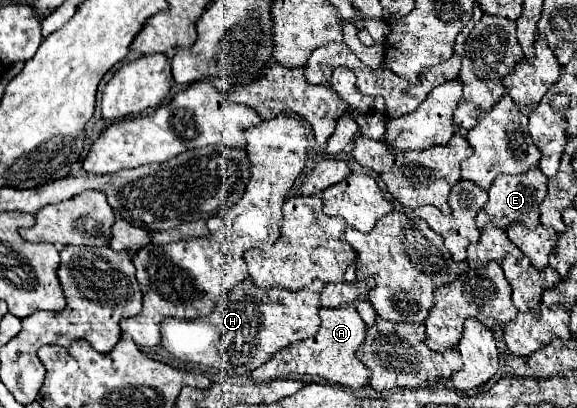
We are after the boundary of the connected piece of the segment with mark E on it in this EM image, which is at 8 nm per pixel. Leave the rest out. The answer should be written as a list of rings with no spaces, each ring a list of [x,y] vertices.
[[[539,167],[521,173],[521,175],[501,175],[495,179],[493,187],[489,189],[489,201],[477,215],[477,227],[483,229],[485,225],[495,225],[499,229],[507,229],[511,223],[521,223],[525,227],[539,225],[539,205],[547,193],[547,177],[541,173]]]

